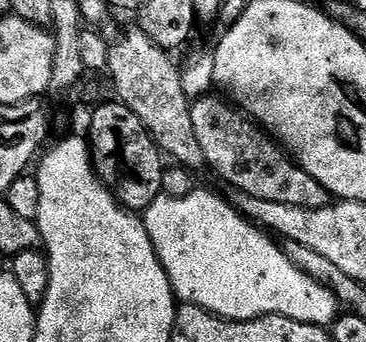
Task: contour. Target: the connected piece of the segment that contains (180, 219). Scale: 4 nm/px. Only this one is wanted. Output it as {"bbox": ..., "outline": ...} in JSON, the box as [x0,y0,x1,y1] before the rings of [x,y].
{"bbox":[143,190,339,326],"outline":[[[194,190],[187,194],[186,197],[169,197],[163,194],[159,198],[155,198],[155,202],[151,202],[151,206],[145,209],[143,219],[147,234],[155,246],[155,254],[159,258],[163,270],[169,276],[169,281],[178,301],[205,308],[208,312],[213,312],[216,316],[222,316],[225,320],[258,320],[261,316],[286,316],[304,324],[329,326],[337,319],[339,315],[339,301],[334,296],[333,291],[329,289],[329,285],[320,284],[315,278],[311,278],[303,270],[296,268],[289,260],[284,247],[280,243],[273,244],[274,237],[266,234],[258,225],[246,220],[237,209],[230,206],[224,195],[217,193],[216,196],[213,192],[201,192],[201,190]]]}

